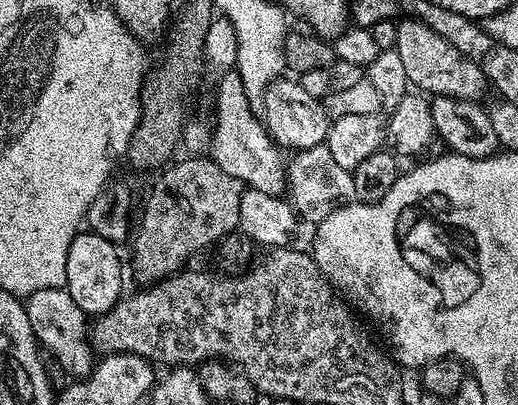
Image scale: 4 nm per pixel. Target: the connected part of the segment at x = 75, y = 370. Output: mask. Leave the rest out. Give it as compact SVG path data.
M42 288L38 292L27 295L24 307L26 316L30 316L30 328L34 328L37 343L47 353L48 350L52 353L53 360L66 373L72 374L68 376L83 376L90 373L94 365L90 322L82 312L82 308L78 308L78 304L74 304L74 300L70 300L67 289Z

